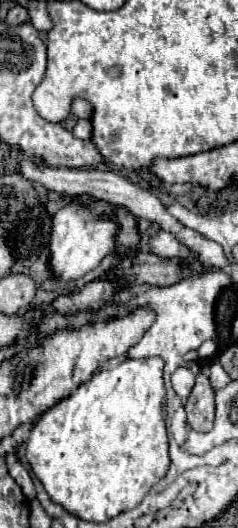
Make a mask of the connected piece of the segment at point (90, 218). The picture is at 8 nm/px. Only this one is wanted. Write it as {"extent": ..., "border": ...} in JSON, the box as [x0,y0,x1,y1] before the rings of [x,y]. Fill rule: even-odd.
{"extent":[50,201,118,283],"border":[[[92,201],[88,205],[84,203],[68,203],[66,207],[62,207],[54,217],[52,217],[52,231],[50,231],[50,271],[52,275],[60,281],[60,283],[70,283],[70,281],[76,281],[80,277],[84,277],[86,273],[90,273],[92,269],[96,269],[100,265],[100,261],[112,253],[114,249],[114,235],[118,233],[118,223],[110,217],[110,211],[114,207],[108,205],[106,201]]]}

